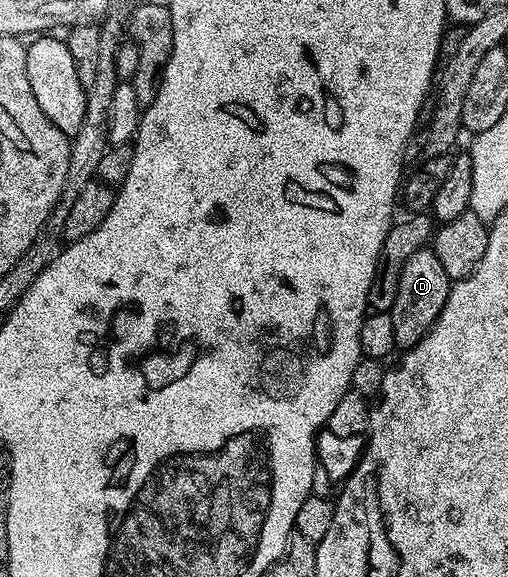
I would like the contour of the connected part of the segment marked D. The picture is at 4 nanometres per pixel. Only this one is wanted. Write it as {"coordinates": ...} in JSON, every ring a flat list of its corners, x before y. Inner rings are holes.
{"coordinates":[[429,247,418,248,408,262,400,270,400,286,396,290,396,302,389,313,392,318,392,331,395,332,395,345,405,350,416,346,424,334,436,322,440,310,444,310,444,302,448,302,451,278,444,274,444,266,440,266,440,258]]}

